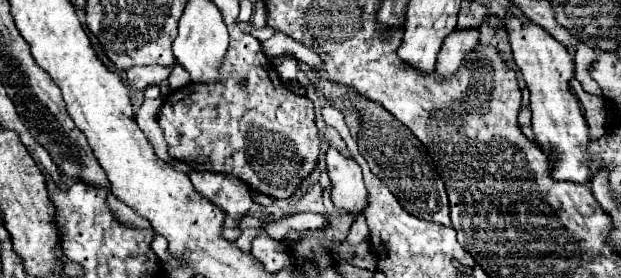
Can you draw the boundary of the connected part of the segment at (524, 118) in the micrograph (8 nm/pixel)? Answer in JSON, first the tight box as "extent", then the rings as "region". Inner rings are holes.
{"extent":[518,106,534,140],"region":[[[524,106],[524,108],[520,110],[520,114],[518,114],[518,124],[520,124],[520,130],[522,130],[530,140],[534,140],[532,128],[530,128],[530,108],[528,108],[528,106]]]}

